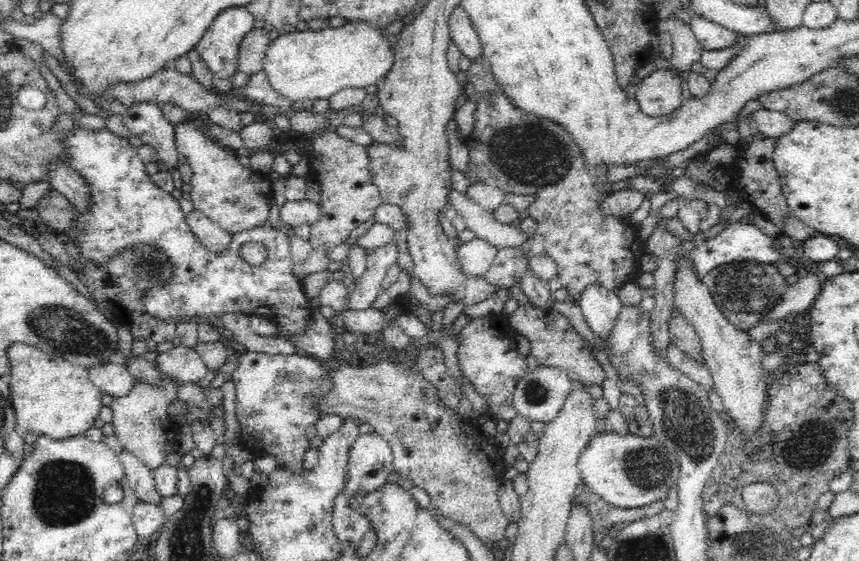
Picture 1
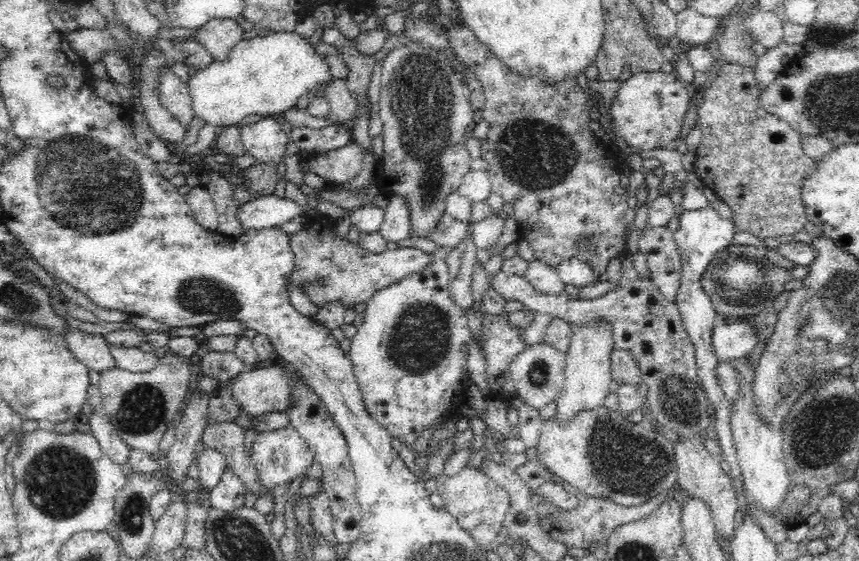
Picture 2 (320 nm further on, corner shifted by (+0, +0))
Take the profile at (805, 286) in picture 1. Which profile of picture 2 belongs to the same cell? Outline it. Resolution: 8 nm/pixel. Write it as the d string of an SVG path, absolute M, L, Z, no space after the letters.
M717 315L714 320L711 347L719 362L747 356L758 342L758 333L748 321L725 320Z

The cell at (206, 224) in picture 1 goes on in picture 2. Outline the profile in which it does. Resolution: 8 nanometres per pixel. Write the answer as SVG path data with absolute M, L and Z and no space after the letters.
M204 186L192 187L184 195L186 202L189 204L191 216L194 217L201 228L210 232L217 232L218 229L218 209L214 204L214 199L210 192Z

